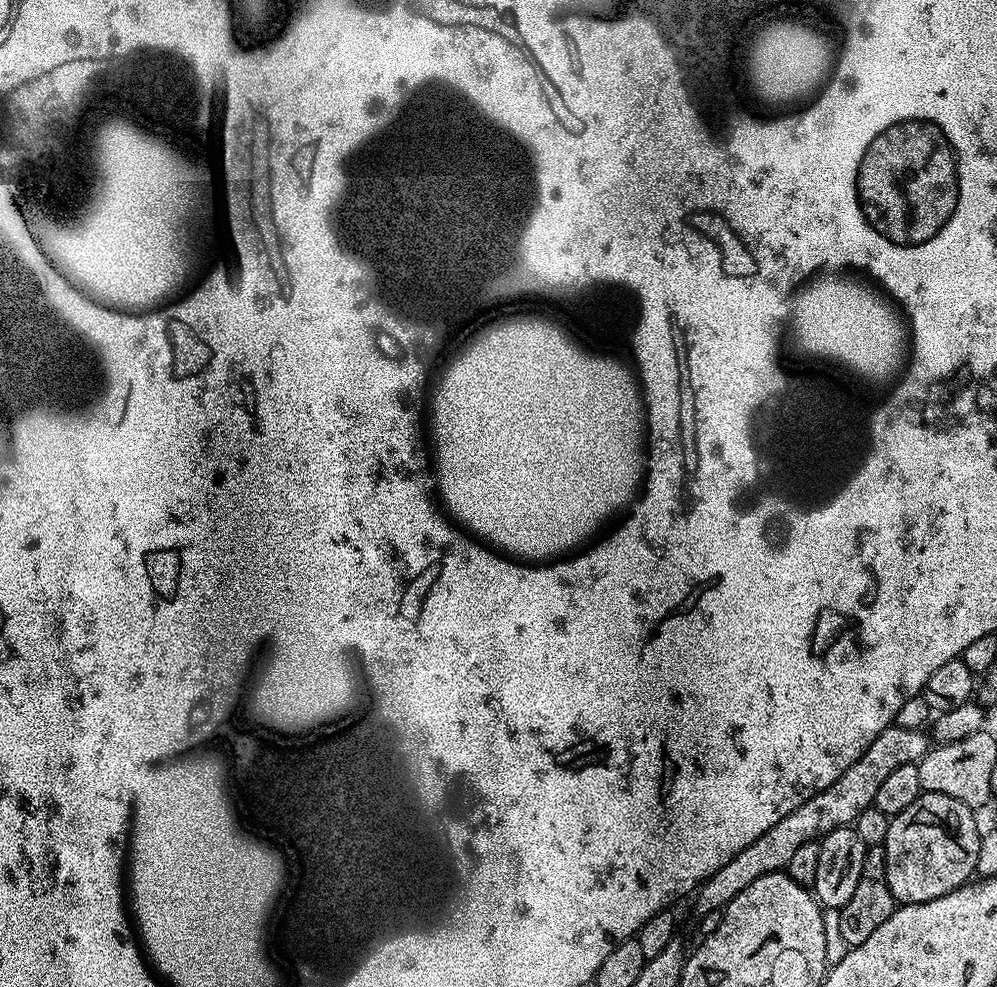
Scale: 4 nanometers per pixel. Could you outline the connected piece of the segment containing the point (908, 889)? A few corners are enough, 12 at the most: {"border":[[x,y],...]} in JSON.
{"border":[[920,796],[888,821],[886,882],[901,905],[969,883],[973,809]]}

